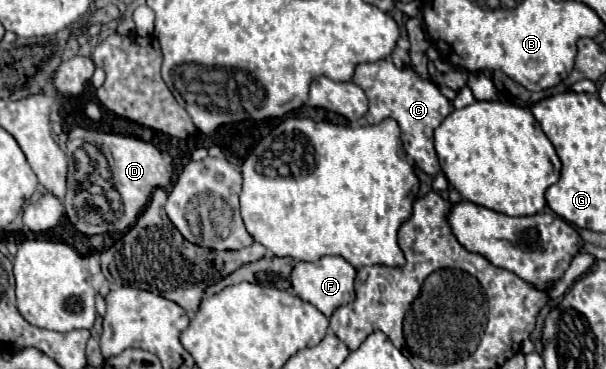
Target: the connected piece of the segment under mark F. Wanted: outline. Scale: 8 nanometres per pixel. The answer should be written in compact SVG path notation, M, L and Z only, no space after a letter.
M322 257L316 263L296 263L290 275L292 291L302 299L312 303L326 317L334 313L334 309L350 303L354 299L354 277L356 269L342 257Z

